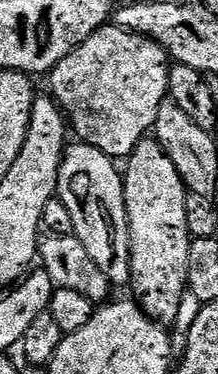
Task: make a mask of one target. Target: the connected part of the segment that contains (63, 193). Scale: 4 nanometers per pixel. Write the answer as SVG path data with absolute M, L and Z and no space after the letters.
M73 143L65 150L57 172L56 196L73 224L72 236L83 243L110 286L129 284L129 224L125 210L125 182L112 160L84 143Z

